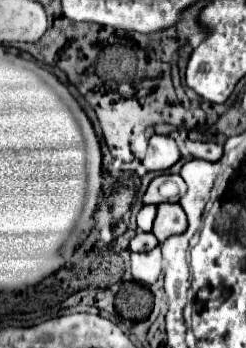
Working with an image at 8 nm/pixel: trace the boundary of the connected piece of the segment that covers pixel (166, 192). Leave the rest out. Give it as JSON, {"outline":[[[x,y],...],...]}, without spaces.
{"outline":[[[157,175],[151,183],[147,193],[143,195],[143,203],[149,205],[159,205],[159,203],[177,203],[187,191],[185,181],[181,179],[181,175]]]}

